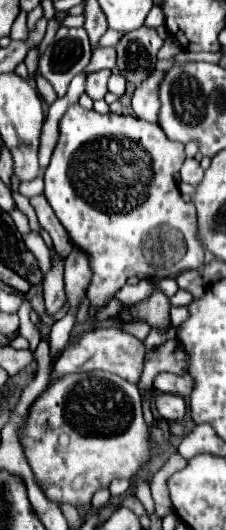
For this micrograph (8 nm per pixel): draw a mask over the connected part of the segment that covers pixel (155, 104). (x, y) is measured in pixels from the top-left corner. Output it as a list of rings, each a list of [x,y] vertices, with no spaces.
[[[154,70],[146,80],[142,80],[142,84],[132,94],[134,114],[146,122],[154,122],[154,124],[158,122],[158,110],[160,110],[158,90],[160,90],[162,78],[164,78],[164,72]]]

